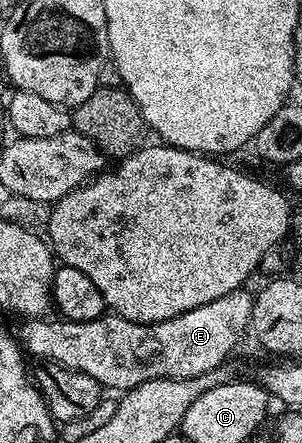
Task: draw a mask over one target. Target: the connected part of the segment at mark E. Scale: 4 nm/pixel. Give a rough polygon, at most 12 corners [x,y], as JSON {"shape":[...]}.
{"shape":[[239,290],[155,324],[30,318],[31,357],[103,389],[196,378],[235,355]]}

